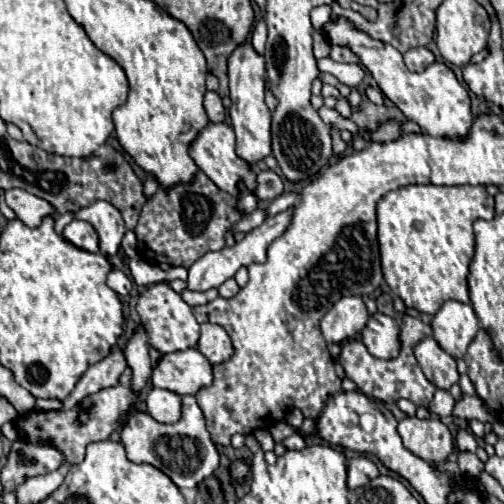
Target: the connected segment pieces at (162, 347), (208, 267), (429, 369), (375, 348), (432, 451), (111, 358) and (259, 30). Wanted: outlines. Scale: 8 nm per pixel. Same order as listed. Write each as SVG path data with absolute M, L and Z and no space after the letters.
M154 284L146 288L138 298L136 310L140 316L140 324L148 334L150 348L156 348L162 356L168 352L178 352L178 350L188 350L198 346L200 324L196 322L192 308L168 284Z
M288 208L288 210L282 212L282 214L276 214L276 216L268 218L262 226L254 228L252 232L248 232L248 234L244 236L244 240L236 242L232 248L222 248L222 250L218 250L218 252L208 252L208 254L204 254L204 256L202 256L200 260L196 260L196 264L192 264L190 270L188 270L188 280L186 280L188 290L192 290L192 292L204 292L204 290L210 290L210 288L218 288L222 282L226 282L228 278L232 278L240 266L250 266L252 262L264 262L264 260L266 260L266 250L268 250L270 242L272 242L274 238L278 238L278 236L286 230L286 226L290 224L290 214L292 214L292 208Z
M426 336L414 346L414 356L424 372L424 376L436 386L448 390L452 384L458 382L456 360L446 354L432 336Z
M376 312L368 318L366 328L362 330L362 340L372 356L392 360L400 354L400 324L392 316Z
M406 416L398 422L398 434L404 446L426 462L444 462L454 450L452 434L438 418L420 420Z
M112 350L104 360L100 360L98 364L94 364L92 368L88 368L88 372L84 372L84 376L78 380L76 388L70 392L70 396L64 400L64 408L72 408L76 406L84 396L96 394L102 388L108 388L112 384L116 384L120 372L124 372L126 368L126 358L122 350Z
M260 20L260 22L254 26L250 40L252 40L254 50L256 50L258 54L264 54L264 44L266 44L266 24L264 24L264 20Z

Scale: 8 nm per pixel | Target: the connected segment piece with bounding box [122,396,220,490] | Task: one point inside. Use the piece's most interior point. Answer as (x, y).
(184, 451)

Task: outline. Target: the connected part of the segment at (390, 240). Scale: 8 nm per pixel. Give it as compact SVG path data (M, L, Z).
M410 184L410 186L402 186L398 190L388 192L380 202L378 202L378 244L380 244L380 258L382 258L382 272L384 272L384 280L388 282L388 286L392 288L392 292L396 296L400 296L404 300L404 304L408 308L416 308L418 312L426 312L426 314L436 314L440 310L440 306L446 300L458 300L458 302L468 302L468 266L470 260L474 256L474 232L472 232L472 224L474 220L482 218L482 220L492 220L494 218L494 198L486 192L486 186L434 186L434 184Z

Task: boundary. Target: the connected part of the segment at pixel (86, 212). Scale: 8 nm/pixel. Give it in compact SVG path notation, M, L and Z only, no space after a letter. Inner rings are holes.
M94 200L90 206L76 212L76 218L90 222L100 236L100 252L114 256L120 248L120 240L126 232L120 212L106 200Z

